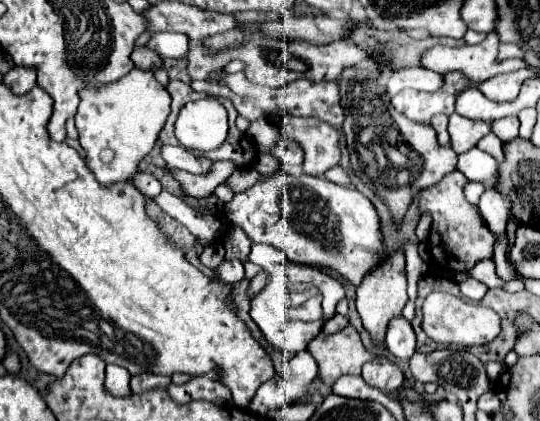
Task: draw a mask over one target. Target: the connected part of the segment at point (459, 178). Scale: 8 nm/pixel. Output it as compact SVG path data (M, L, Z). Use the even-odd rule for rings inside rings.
M455 170L455 172L447 174L439 184L425 188L421 194L421 202L419 202L421 210L429 210L433 216L433 226L431 226L431 234L429 234L433 260L439 266L443 264L455 272L463 272L463 270L473 268L473 264L477 260L489 258L489 252L493 252L491 232L481 222L477 208L471 206L463 196L465 180L467 178L459 170Z

